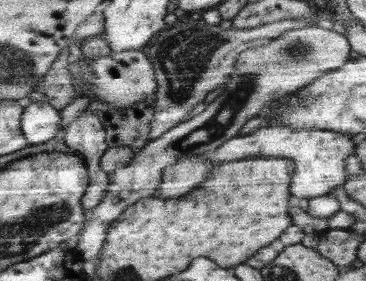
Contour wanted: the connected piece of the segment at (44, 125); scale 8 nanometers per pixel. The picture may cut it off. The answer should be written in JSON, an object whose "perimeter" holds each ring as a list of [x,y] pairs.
{"perimeter":[[[34,102],[26,108],[23,129],[29,145],[52,141],[62,129],[62,113],[50,103]]]}

